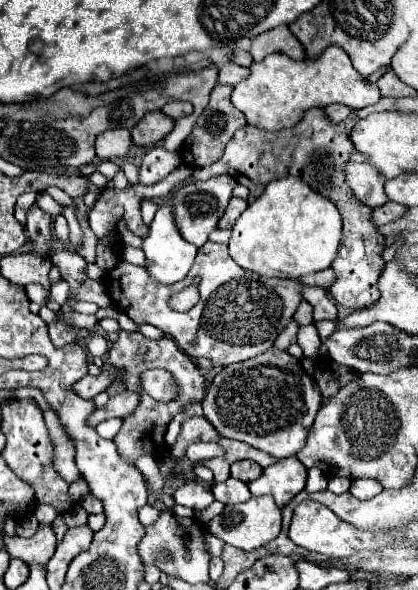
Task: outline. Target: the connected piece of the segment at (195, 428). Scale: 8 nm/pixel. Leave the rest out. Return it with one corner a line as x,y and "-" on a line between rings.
193,416
193,418
185,420
185,422
181,424
181,432
179,432
179,436
177,436
177,442
175,442
175,446
171,448
171,456
173,456
173,458
181,458
183,452
185,452
183,446
187,446
187,444
199,440
201,430
203,430
203,428
209,428
209,426
211,426
211,424
209,424
209,420
207,420
205,416

